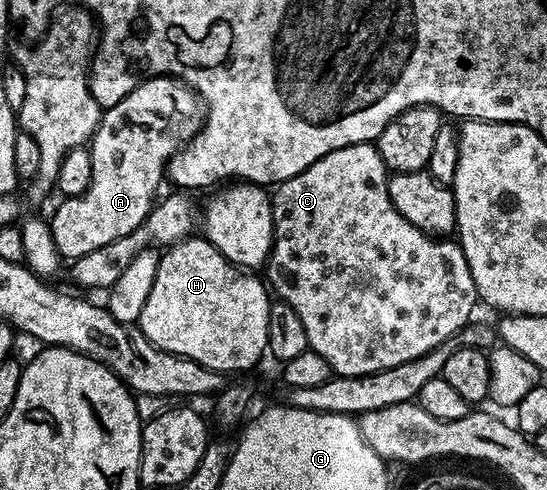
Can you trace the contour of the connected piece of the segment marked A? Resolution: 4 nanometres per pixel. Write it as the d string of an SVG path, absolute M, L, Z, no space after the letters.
M157 75L137 82L136 87L125 99L117 99L112 107L103 112L100 124L90 140L92 152L92 180L82 194L73 195L63 200L64 204L50 216L54 245L61 260L71 261L86 253L94 253L101 245L126 237L142 225L144 218L150 214L157 198L156 190L166 179L169 159L191 143L193 137L204 126L204 108L199 95L180 80L167 75Z

